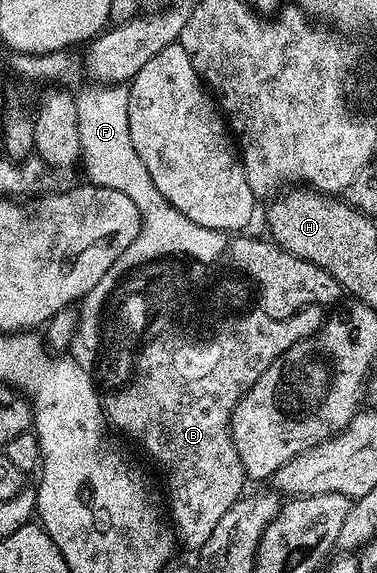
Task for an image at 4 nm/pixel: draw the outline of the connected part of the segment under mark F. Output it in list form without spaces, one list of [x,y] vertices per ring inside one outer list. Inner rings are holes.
[[[122,85],[89,86],[82,92],[77,92],[75,101],[80,123],[81,164],[86,165],[86,171],[90,174],[89,182],[93,186],[116,189],[120,193],[124,193],[124,197],[129,197],[132,205],[136,205],[142,215],[142,228],[136,241],[132,241],[132,245],[128,245],[128,249],[124,249],[124,253],[120,253],[120,257],[116,257],[112,269],[108,269],[108,273],[104,273],[106,279],[110,279],[110,283],[118,287],[135,267],[172,255],[175,252],[194,252],[194,255],[201,256],[201,260],[212,259],[218,255],[218,251],[226,253],[228,249],[227,232],[208,229],[204,225],[196,225],[191,219],[184,217],[184,213],[180,213],[180,209],[176,209],[166,202],[160,189],[156,189],[152,177],[148,177],[148,169],[144,169],[144,161],[140,161],[140,153],[136,153],[136,149],[132,146],[132,133],[128,133],[129,90]]]

